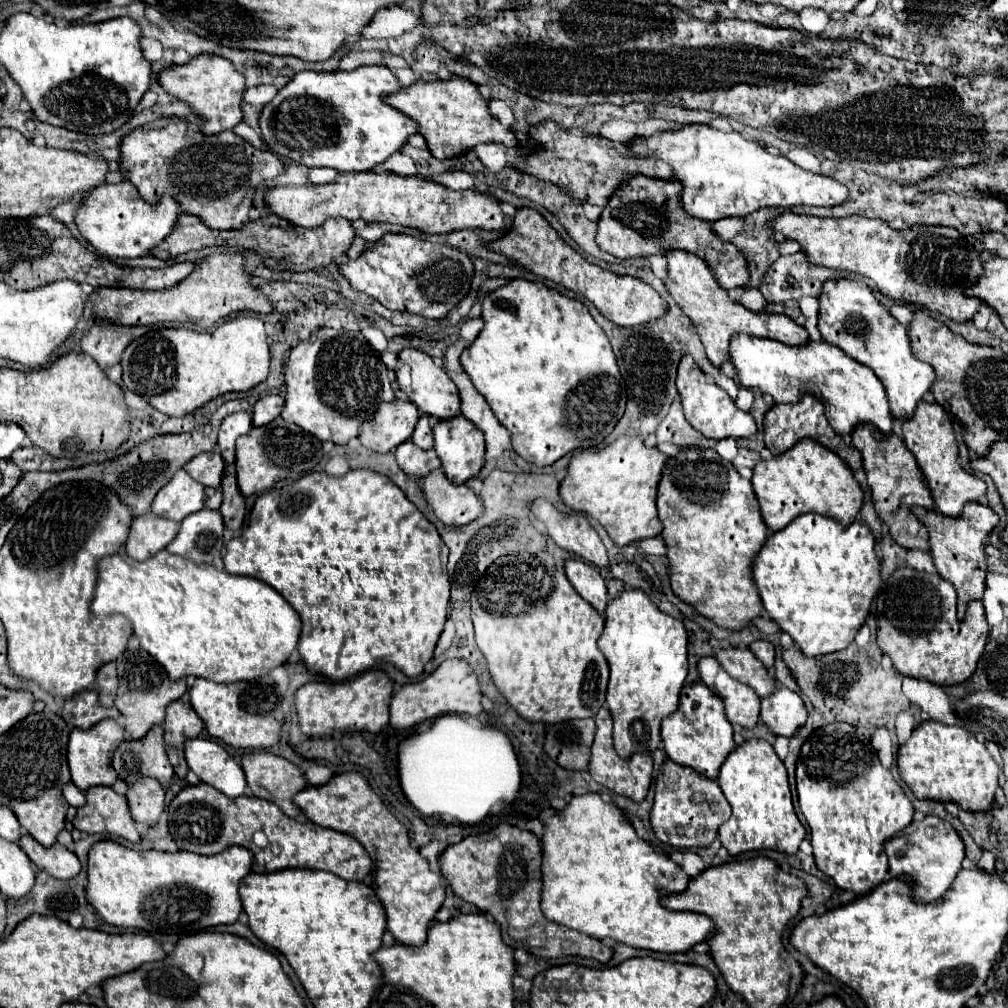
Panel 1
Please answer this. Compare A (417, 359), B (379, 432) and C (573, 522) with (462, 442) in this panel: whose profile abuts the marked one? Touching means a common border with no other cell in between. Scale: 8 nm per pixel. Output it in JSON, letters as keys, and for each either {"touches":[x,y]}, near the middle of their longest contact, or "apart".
{"A":{"touches":[449,417]},"B":"apart","C":"apart"}

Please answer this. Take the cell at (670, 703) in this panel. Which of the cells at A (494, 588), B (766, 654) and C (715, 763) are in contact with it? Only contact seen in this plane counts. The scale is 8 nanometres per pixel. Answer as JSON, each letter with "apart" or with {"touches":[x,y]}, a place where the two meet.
{"A":{"touches":[598,646]},"B":"apart","C":{"touches":[670,714]}}

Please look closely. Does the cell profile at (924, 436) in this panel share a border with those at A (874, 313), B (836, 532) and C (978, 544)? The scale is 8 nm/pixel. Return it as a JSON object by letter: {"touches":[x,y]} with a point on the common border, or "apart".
{"A":{"touches":[914,411]},"B":"apart","C":{"touches":[953,516]}}

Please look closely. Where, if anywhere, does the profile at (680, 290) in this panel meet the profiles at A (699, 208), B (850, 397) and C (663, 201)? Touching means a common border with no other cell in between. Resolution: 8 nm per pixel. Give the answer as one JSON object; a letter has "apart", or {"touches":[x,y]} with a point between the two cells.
{"A":"apart","B":{"touches":[762,337]},"C":{"touches":[702,261]}}

